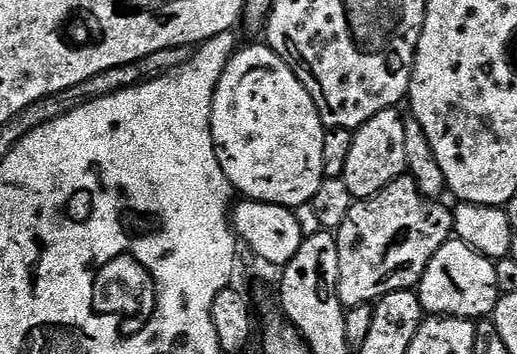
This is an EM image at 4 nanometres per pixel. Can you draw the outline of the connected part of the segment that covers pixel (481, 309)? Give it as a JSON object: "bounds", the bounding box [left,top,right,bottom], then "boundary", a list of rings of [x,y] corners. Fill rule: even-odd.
{"bounds":[417,237,501,321],"boundary":[[[452,237],[437,249],[433,261],[429,261],[417,294],[428,316],[479,321],[494,312],[501,292],[497,287],[495,263]]]}

